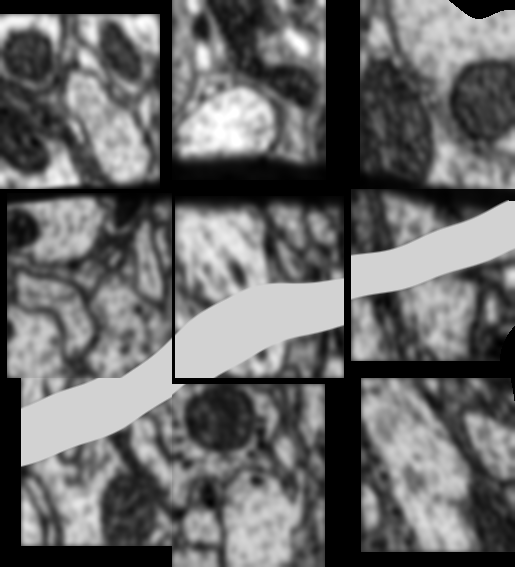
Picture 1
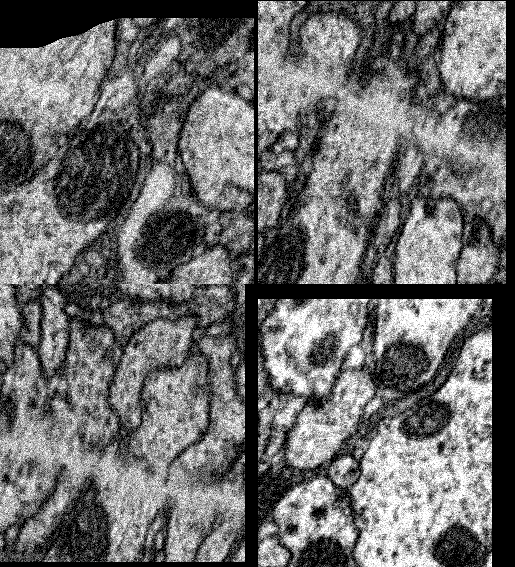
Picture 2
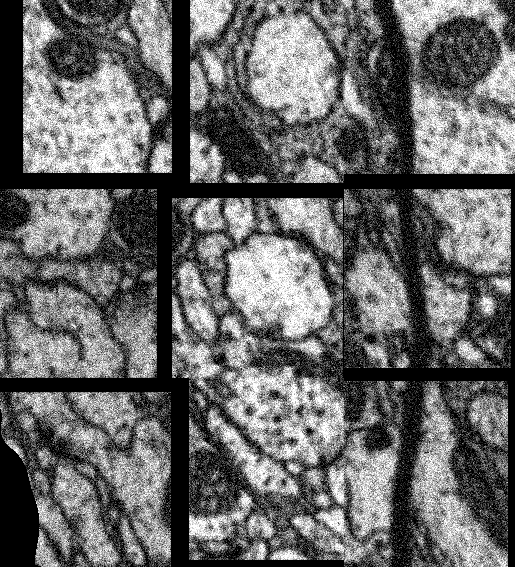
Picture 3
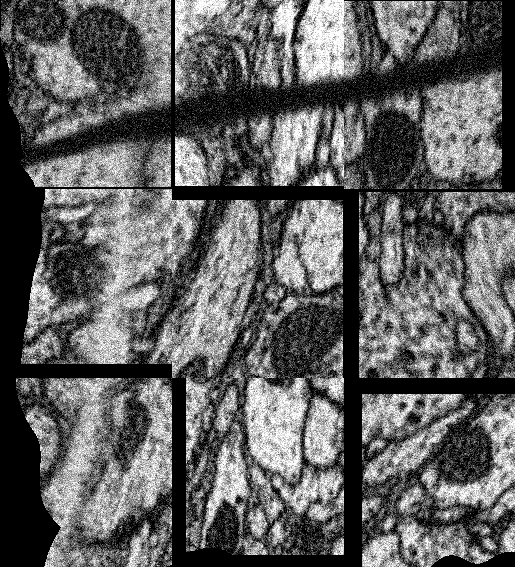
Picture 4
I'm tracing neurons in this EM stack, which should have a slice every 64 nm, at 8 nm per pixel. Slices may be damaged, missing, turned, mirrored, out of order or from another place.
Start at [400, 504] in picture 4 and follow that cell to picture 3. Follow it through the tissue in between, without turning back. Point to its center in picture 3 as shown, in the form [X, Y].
[259, 528]

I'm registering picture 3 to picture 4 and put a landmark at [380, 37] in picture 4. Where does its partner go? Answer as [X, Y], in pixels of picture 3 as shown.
[221, 51]

